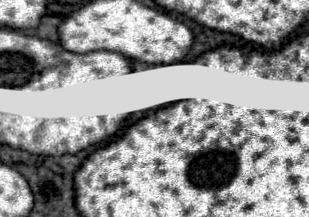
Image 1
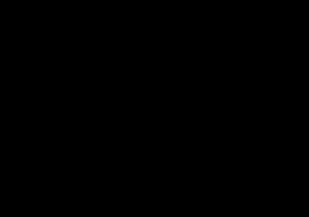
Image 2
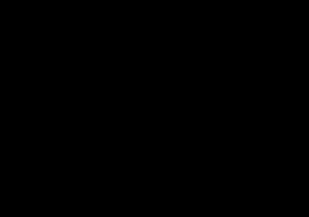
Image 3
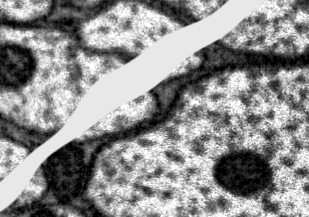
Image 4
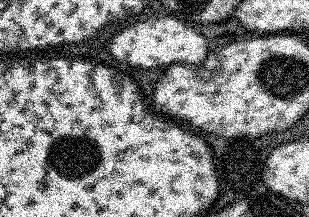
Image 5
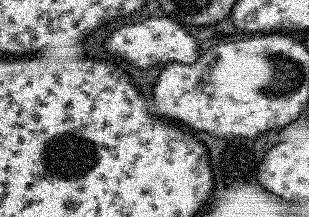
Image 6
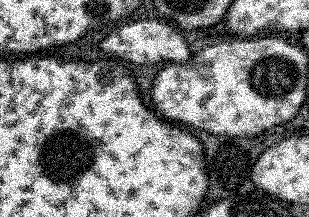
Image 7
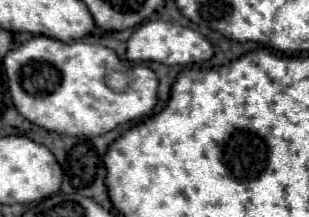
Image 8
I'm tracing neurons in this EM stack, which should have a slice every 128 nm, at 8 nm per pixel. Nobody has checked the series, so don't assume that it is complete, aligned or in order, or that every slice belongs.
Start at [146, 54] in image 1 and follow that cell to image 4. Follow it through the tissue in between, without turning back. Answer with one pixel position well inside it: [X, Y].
[135, 29]

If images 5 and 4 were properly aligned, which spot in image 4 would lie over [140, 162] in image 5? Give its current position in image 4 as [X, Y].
[176, 172]

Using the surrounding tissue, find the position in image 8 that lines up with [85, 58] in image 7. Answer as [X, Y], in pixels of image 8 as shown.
[223, 58]

